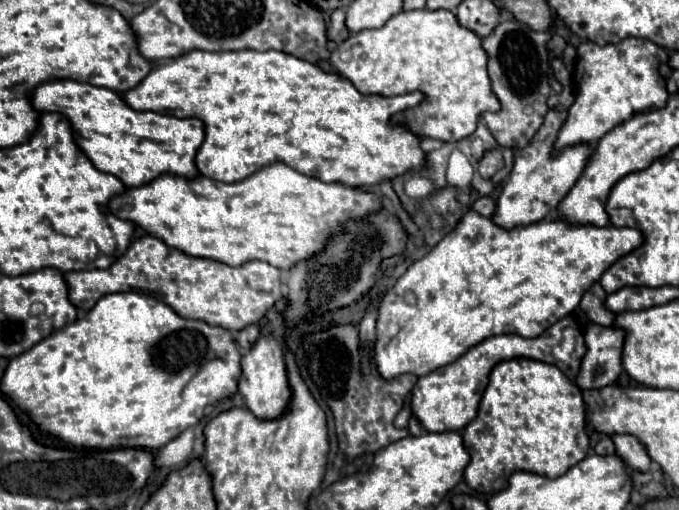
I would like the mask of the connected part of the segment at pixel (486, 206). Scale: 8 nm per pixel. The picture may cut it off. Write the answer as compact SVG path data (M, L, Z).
M489 195L479 197L479 199L473 203L473 209L475 209L477 213L481 213L483 217L491 217L493 211L495 211L495 201L493 201L493 197L489 197Z

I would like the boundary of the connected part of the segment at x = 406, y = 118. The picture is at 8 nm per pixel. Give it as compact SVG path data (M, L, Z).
M443 9L401 11L379 29L365 29L355 35L349 35L331 53L329 63L337 75L349 79L355 85L355 89L359 89L365 95L367 93L403 95L411 91L421 91L425 99L417 107L391 118L392 124L404 124L417 137L429 137L429 139L453 143L469 137L475 131L481 113L499 111L499 101L493 95L491 81L487 77L487 53L481 47L481 39L473 31L461 27L451 11L443 11Z

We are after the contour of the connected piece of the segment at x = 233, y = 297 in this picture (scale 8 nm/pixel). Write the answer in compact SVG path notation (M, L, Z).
M151 235L135 239L109 269L69 271L63 279L67 281L69 301L77 307L79 315L91 311L95 301L107 293L141 289L153 297L161 295L161 301L167 297L167 305L179 313L179 317L199 319L227 331L241 331L243 327L257 323L267 309L283 297L281 271L265 261L247 261L239 267L229 267L213 259L189 257Z

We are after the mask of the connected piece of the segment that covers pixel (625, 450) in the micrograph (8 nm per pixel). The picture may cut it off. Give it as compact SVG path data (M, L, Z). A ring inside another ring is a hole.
M613 435L611 437L615 447L617 447L617 457L631 469L637 469L641 473L649 471L651 459L647 457L645 447L639 443L637 437L633 435Z

